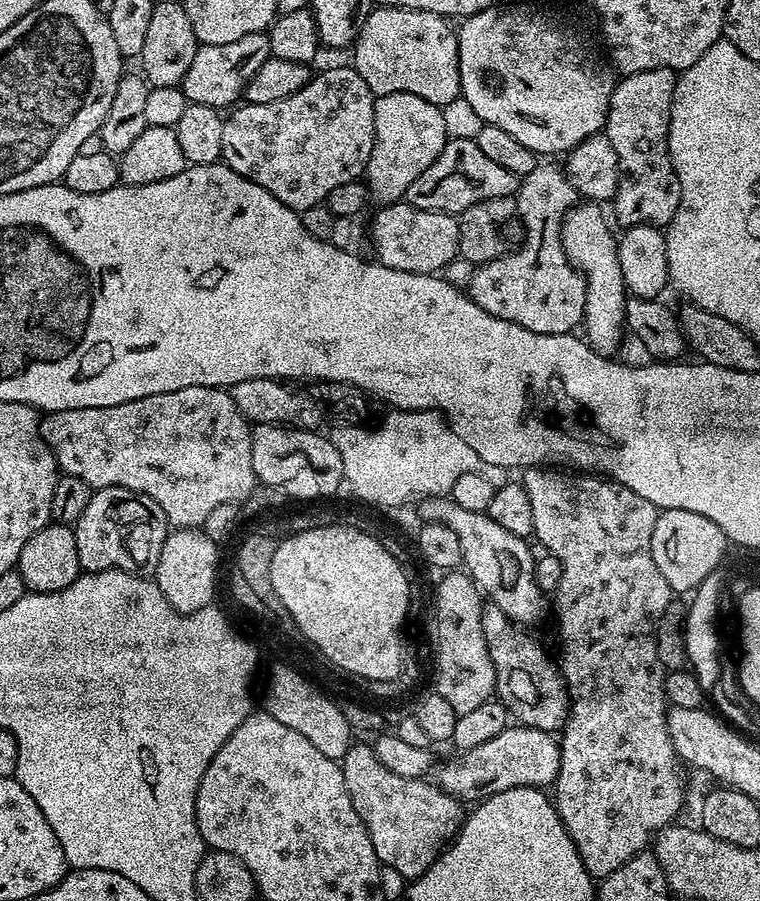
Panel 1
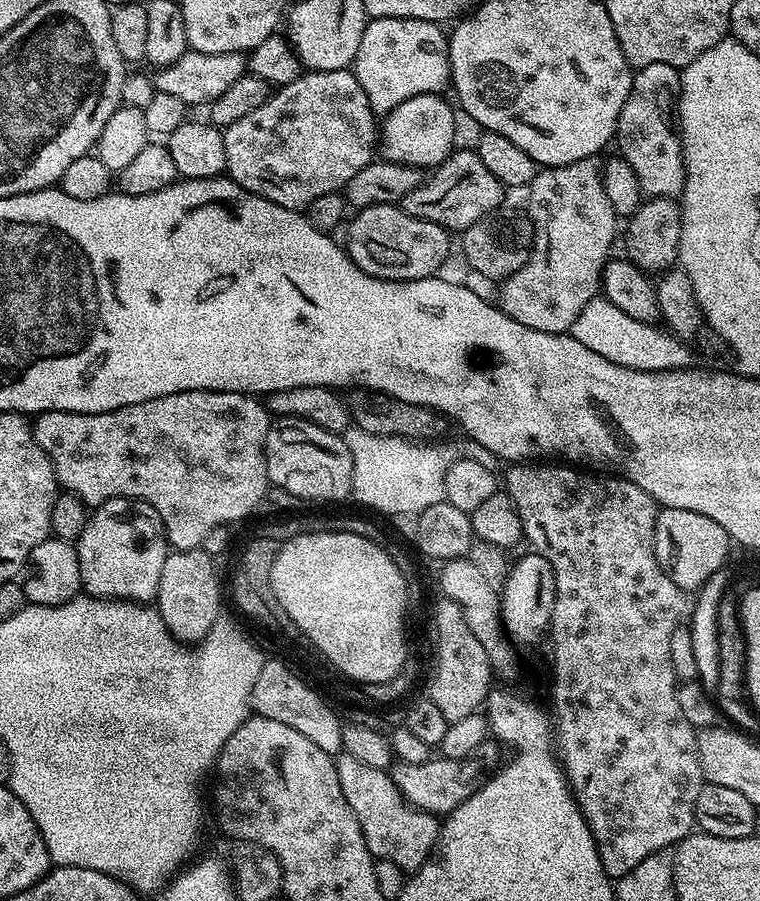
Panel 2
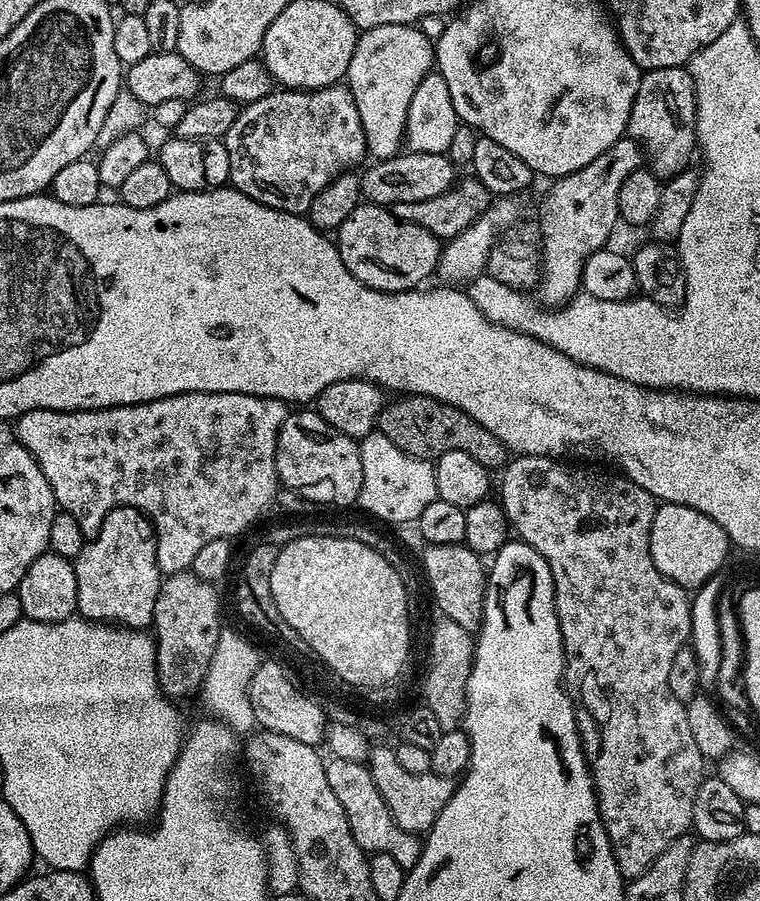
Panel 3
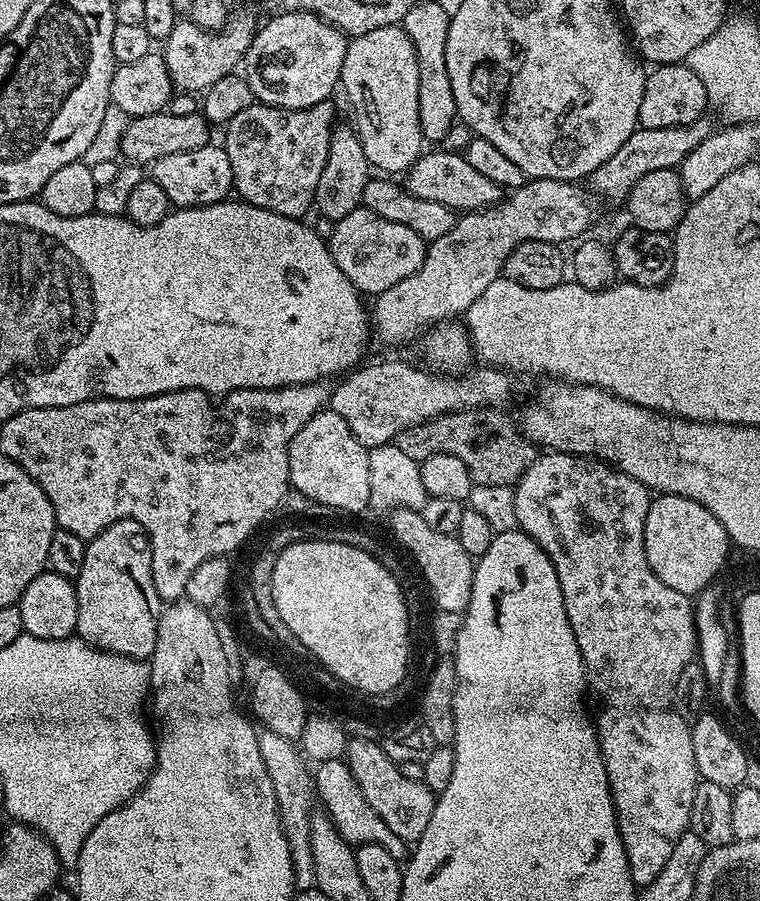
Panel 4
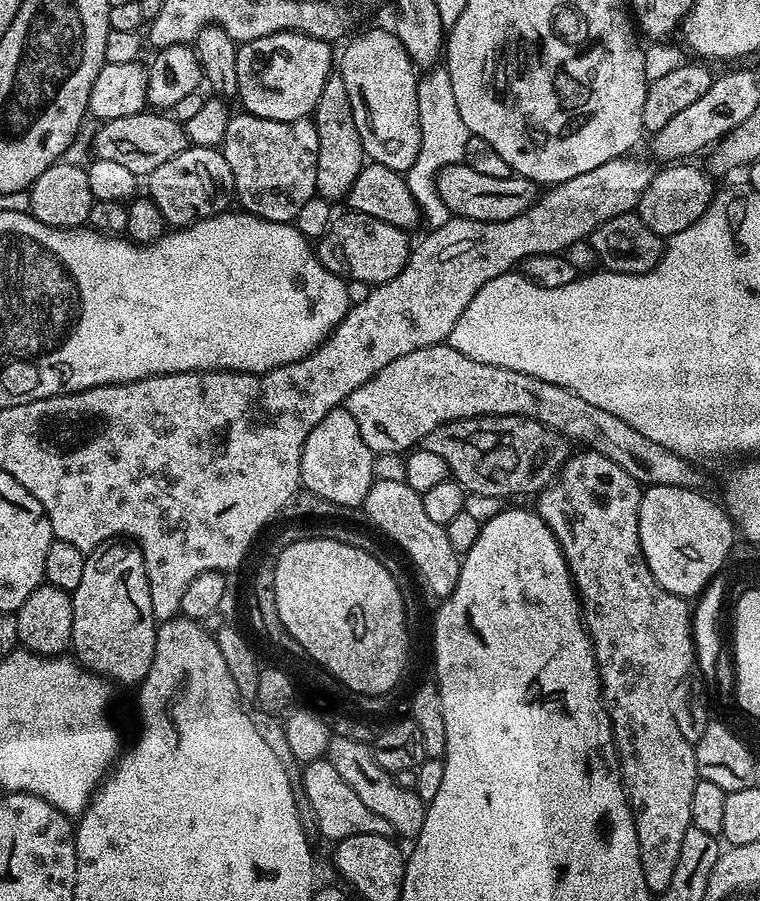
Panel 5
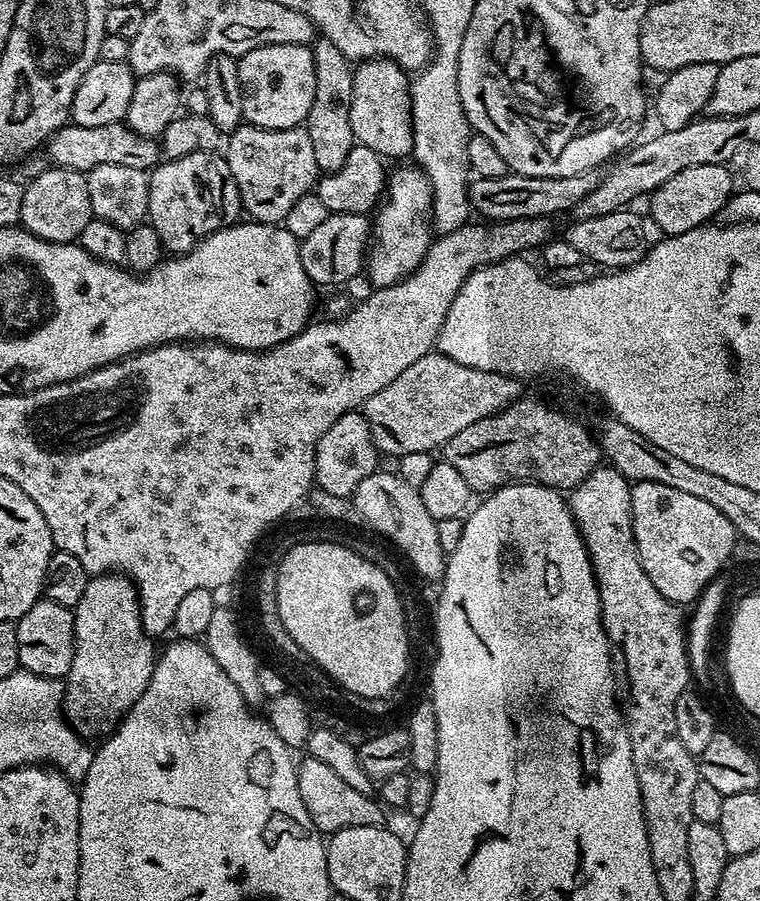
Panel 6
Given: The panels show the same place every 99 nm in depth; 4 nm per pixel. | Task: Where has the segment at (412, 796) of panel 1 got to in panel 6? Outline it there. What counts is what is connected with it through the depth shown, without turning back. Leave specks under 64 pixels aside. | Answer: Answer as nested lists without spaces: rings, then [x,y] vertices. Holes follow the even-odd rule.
[[[305,755],[303,759],[304,761],[299,761],[296,770],[298,794],[302,794],[302,802],[321,834],[346,830],[350,826],[381,826],[385,823],[385,809],[379,799],[362,790],[354,790],[354,786],[349,786],[343,778],[338,778],[330,766],[318,762],[318,758]]]

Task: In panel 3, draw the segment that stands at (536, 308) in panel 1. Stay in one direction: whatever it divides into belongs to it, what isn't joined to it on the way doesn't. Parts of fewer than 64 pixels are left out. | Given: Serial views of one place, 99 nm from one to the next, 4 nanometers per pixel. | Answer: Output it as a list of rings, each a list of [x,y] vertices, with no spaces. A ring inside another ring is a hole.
[[[631,138],[614,142],[606,154],[598,154],[590,166],[582,166],[574,174],[566,174],[551,181],[552,189],[544,196],[538,225],[541,232],[543,261],[540,269],[541,305],[555,310],[568,303],[581,291],[582,270],[586,258],[605,247],[620,220],[618,190],[622,182],[645,163],[646,157],[639,144]]]

